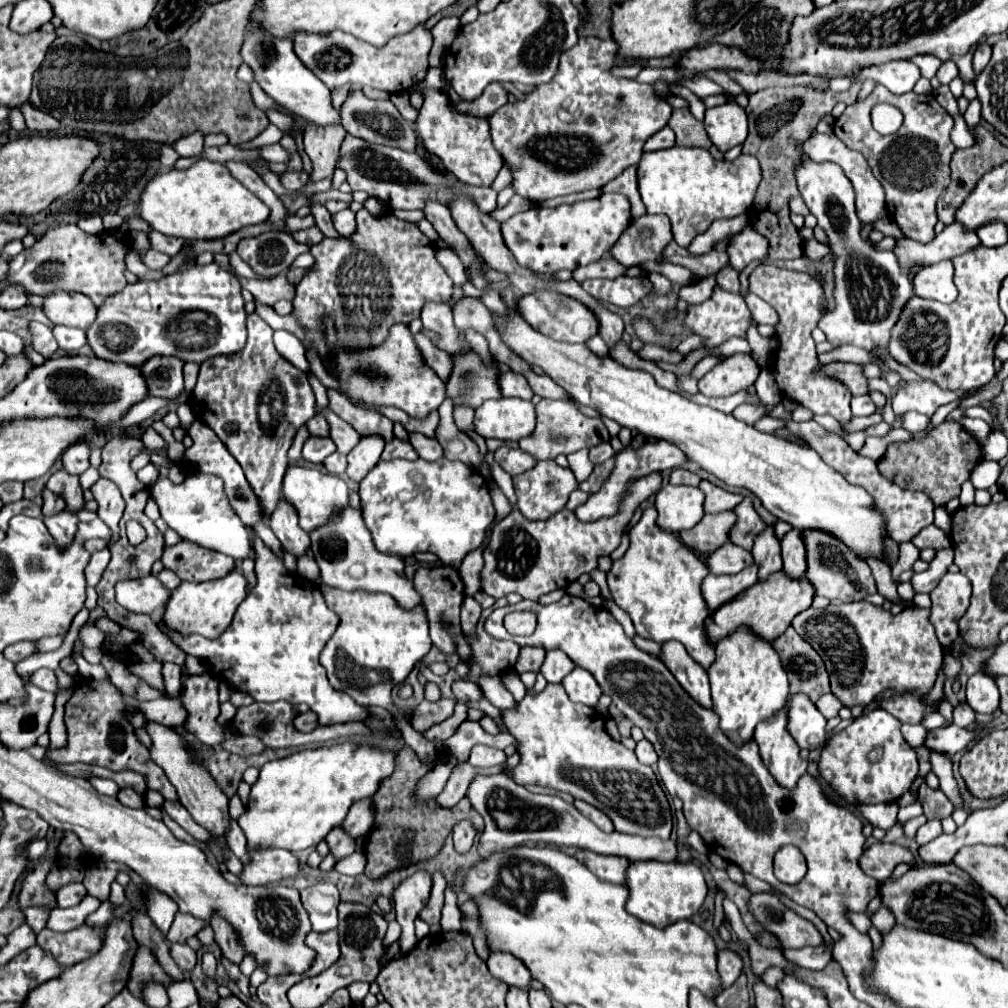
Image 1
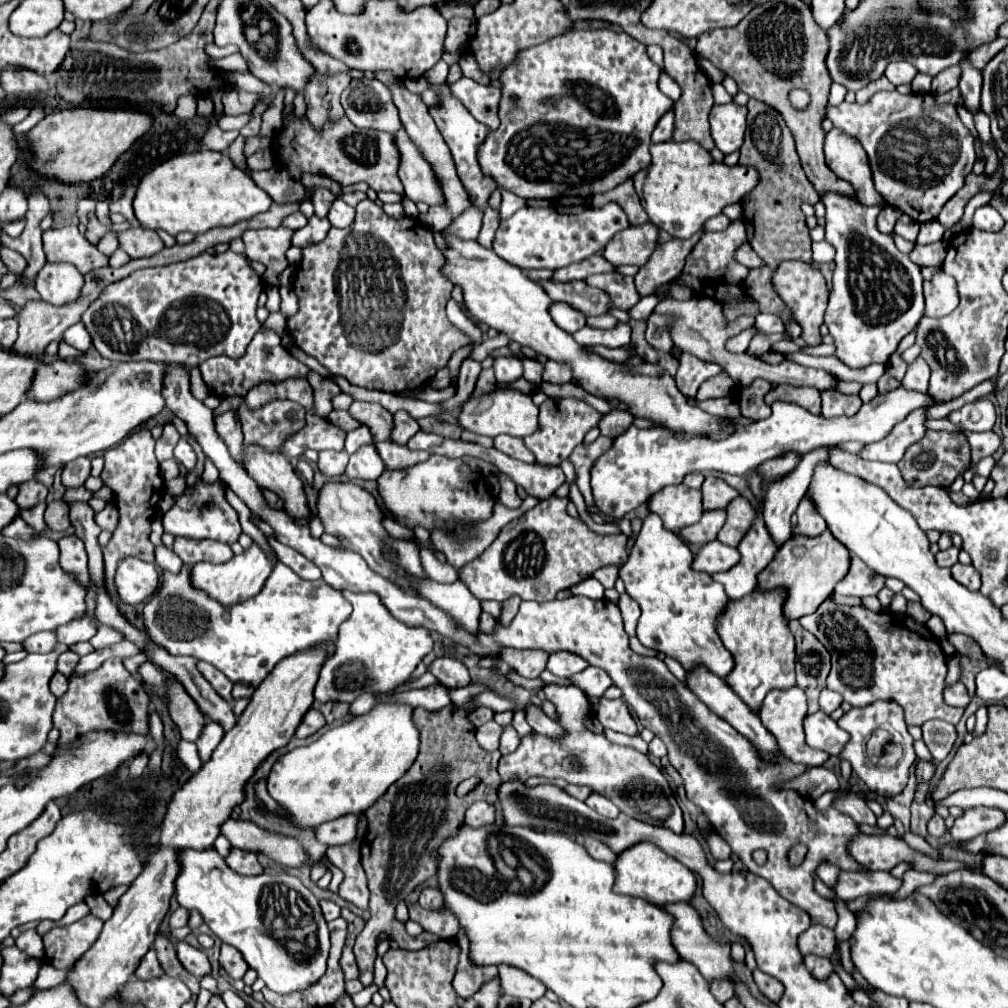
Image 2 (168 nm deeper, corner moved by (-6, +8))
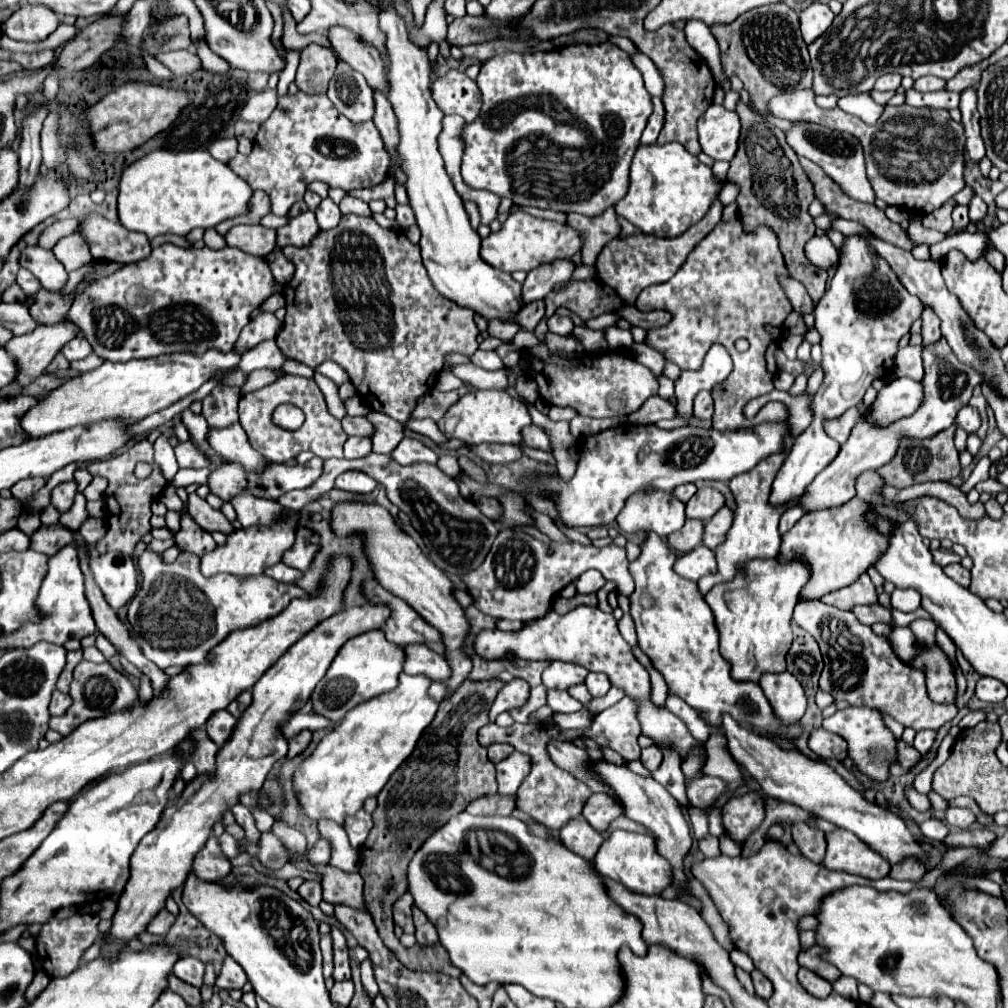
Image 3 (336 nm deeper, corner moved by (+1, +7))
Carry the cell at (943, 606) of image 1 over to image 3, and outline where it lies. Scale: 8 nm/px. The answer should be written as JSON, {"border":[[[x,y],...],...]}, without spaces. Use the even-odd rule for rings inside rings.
{"border":[[[949,564],[949,566],[945,566],[943,570],[945,570],[945,574],[947,574],[949,578],[953,578],[957,584],[961,584],[961,586],[969,588],[971,574],[969,574],[969,570],[967,570],[967,568],[963,568],[961,564]]]}

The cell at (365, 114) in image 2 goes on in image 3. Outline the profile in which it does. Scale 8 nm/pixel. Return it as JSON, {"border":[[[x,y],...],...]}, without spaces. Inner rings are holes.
{"border":[[[341,62],[337,66],[327,96],[335,104],[335,108],[351,122],[361,124],[373,120],[375,114],[373,90],[367,86],[363,74],[353,70],[349,64]]]}

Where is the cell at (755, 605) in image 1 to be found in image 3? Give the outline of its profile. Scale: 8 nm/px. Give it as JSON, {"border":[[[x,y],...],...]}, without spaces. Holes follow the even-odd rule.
{"border":[[[853,498],[851,502],[835,508],[835,510],[819,510],[819,514],[805,514],[789,532],[781,538],[781,548],[777,554],[779,564],[787,564],[791,560],[799,560],[809,566],[809,580],[803,586],[799,600],[819,600],[823,594],[835,592],[843,586],[849,586],[863,574],[875,558],[887,546],[887,534],[893,528],[891,520],[877,520],[875,528],[863,518],[871,504],[861,498]]]}

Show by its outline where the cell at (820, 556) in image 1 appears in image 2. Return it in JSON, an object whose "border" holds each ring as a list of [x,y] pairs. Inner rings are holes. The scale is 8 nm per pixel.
{"border":[[[852,557],[852,569],[836,585],[836,593],[868,597],[868,595],[876,595],[882,587],[884,587],[884,579],[878,573],[874,573],[868,565],[864,565],[858,557]]]}

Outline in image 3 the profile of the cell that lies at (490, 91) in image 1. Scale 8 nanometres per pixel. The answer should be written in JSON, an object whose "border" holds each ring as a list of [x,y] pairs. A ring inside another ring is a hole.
{"border":[[[451,70],[431,84],[431,98],[443,114],[459,114],[465,122],[473,122],[481,110],[477,84],[457,70]]]}

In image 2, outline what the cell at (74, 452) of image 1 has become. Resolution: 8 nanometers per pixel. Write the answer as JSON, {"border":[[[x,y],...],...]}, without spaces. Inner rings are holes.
{"border":[[[78,457],[76,461],[68,463],[62,471],[62,485],[66,489],[80,487],[90,477],[90,457]]]}

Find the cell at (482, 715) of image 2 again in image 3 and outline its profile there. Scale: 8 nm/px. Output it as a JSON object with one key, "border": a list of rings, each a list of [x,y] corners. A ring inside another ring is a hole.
{"border":[[[513,678],[511,682],[505,682],[505,686],[499,690],[499,694],[493,702],[493,708],[489,712],[489,720],[495,722],[495,718],[501,712],[523,706],[527,702],[527,698],[529,698],[529,684],[523,678]]]}

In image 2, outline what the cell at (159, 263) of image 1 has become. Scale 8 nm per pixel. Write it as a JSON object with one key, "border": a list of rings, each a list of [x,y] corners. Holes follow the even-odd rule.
{"border":[[[130,227],[126,231],[120,231],[116,237],[120,243],[120,249],[126,251],[132,259],[152,257],[164,249],[164,243],[158,237],[158,233],[144,227]]]}

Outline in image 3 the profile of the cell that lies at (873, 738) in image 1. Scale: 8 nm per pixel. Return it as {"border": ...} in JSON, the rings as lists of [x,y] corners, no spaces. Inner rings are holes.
{"border":[[[849,706],[845,710],[837,710],[831,718],[823,720],[823,728],[829,732],[839,734],[841,738],[847,740],[849,744],[849,758],[855,762],[855,766],[859,768],[861,774],[869,776],[873,782],[881,784],[889,778],[889,764],[895,762],[897,758],[897,738],[893,736],[893,732],[887,728],[883,714],[875,708],[867,708],[867,706]],[[871,762],[875,762],[881,768],[871,768]]]}

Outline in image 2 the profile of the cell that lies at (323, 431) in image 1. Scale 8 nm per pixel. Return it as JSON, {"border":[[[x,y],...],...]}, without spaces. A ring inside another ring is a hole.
{"border":[[[336,409],[328,415],[328,421],[332,421],[334,425],[338,425],[344,431],[352,431],[352,429],[358,429],[362,425],[360,421],[354,421],[354,417],[350,417],[348,411],[336,411]]]}

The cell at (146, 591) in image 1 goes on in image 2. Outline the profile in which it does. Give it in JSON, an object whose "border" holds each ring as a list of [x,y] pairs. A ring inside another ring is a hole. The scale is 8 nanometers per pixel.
{"border":[[[124,557],[118,563],[114,583],[122,603],[126,605],[144,603],[158,589],[156,565],[146,563],[142,559],[134,559],[134,557]]]}

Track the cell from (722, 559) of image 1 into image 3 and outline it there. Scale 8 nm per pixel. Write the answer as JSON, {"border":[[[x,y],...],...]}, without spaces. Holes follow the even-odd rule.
{"border":[[[697,546],[695,550],[677,558],[675,572],[679,572],[687,580],[699,580],[707,574],[715,574],[717,572],[715,552],[709,550],[707,546]]]}

